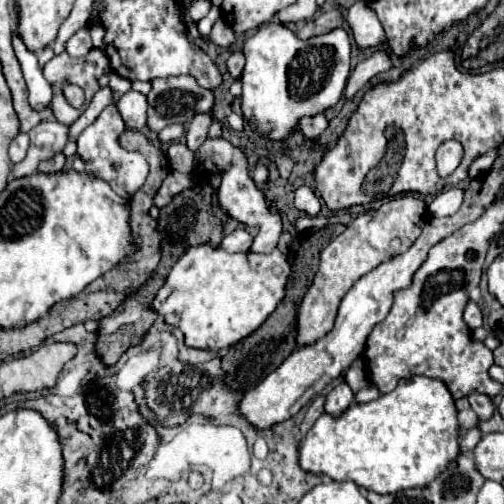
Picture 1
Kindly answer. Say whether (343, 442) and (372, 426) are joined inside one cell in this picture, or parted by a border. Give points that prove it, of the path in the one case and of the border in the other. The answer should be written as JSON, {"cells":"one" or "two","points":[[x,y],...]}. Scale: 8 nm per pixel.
{"cells":"one","points":[[358,440]]}

